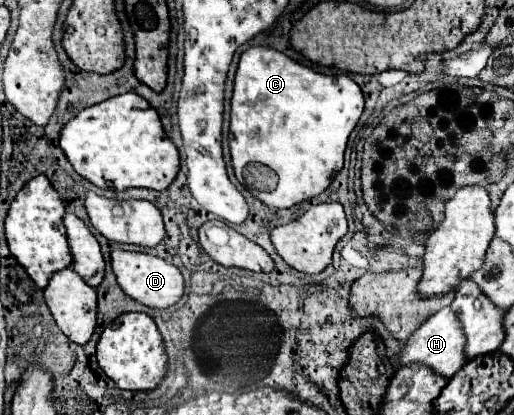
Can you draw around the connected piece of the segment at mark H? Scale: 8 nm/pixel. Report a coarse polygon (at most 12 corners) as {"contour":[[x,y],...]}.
{"contour":[[442,308],[400,344],[396,370],[452,378],[466,364],[462,326]]}

